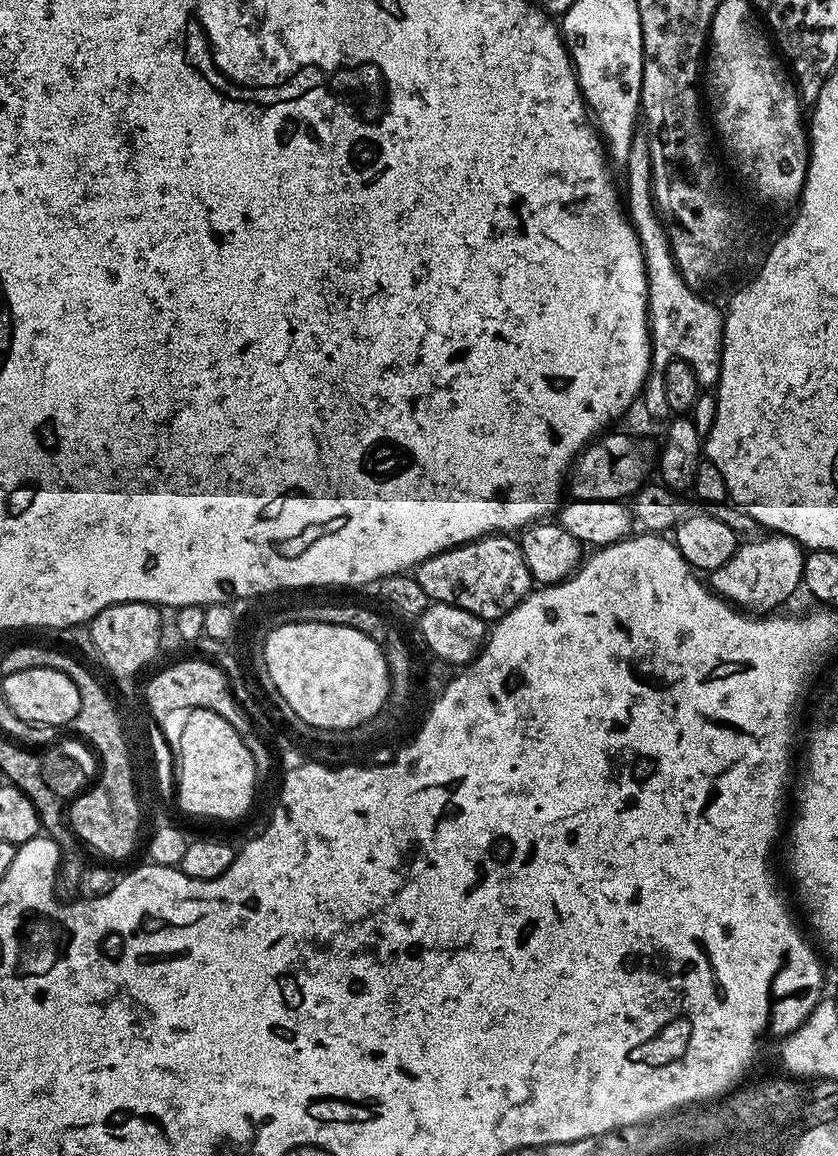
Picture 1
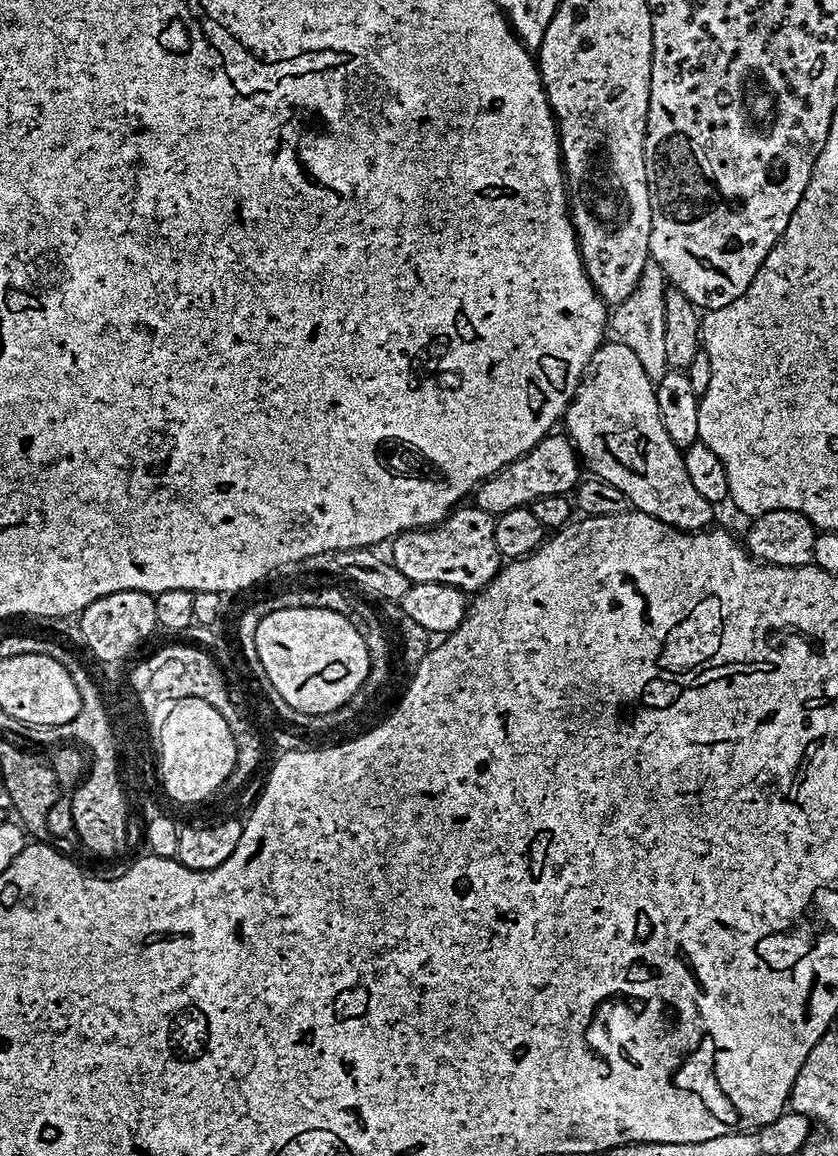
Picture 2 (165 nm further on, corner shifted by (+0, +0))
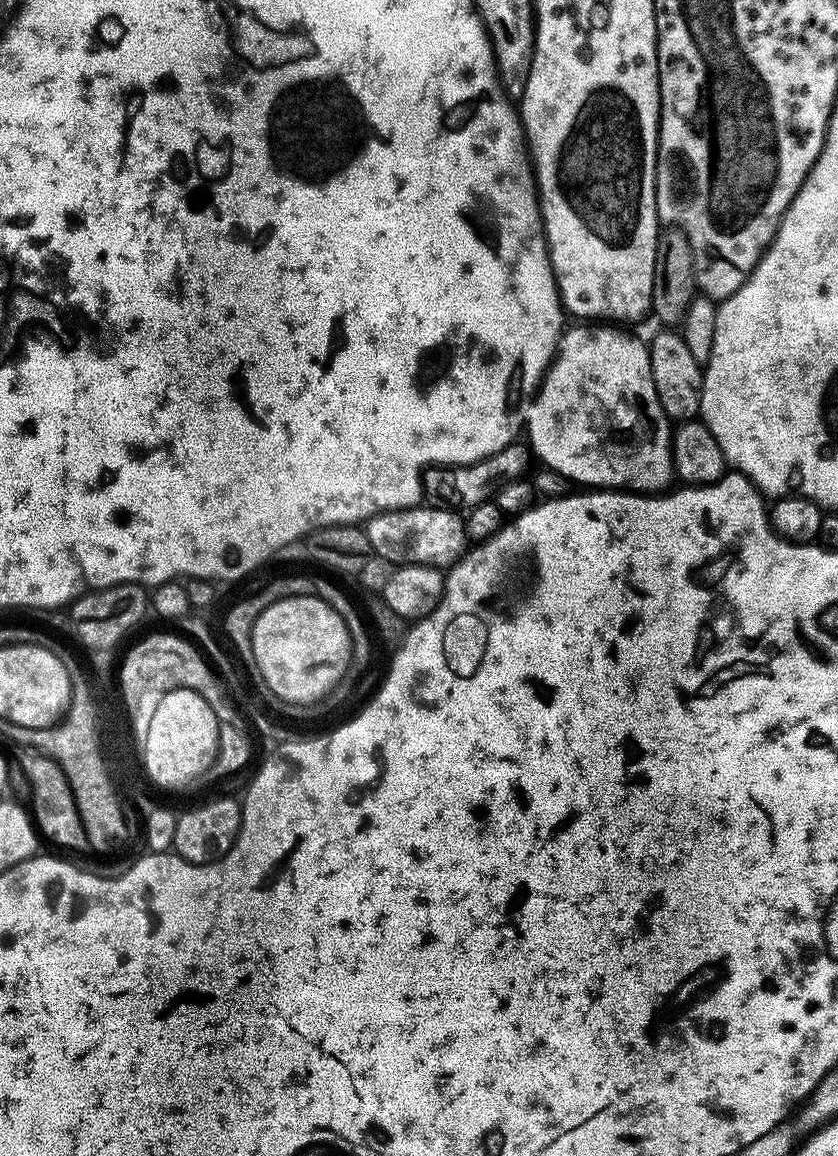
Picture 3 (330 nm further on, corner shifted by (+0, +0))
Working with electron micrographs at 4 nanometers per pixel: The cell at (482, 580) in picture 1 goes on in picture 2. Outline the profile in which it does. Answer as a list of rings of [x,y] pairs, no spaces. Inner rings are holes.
[[[460,506],[445,520],[430,528],[402,532],[391,541],[390,562],[413,584],[454,586],[465,594],[485,588],[500,573],[502,557],[494,542],[496,517],[481,508]]]

